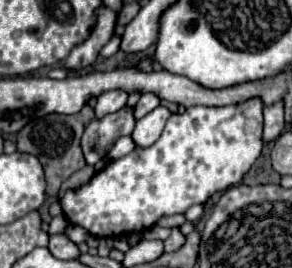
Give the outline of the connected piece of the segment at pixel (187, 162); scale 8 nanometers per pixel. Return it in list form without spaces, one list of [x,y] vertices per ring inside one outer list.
[[[250,98],[234,106],[190,106],[182,114],[172,114],[162,136],[148,148],[134,148],[120,160],[110,160],[108,166],[78,190],[68,190],[62,204],[64,214],[72,224],[86,228],[98,238],[116,238],[128,232],[144,232],[162,216],[184,214],[192,204],[206,204],[216,192],[224,192],[238,184],[252,168],[262,152],[262,110],[260,98]]]

